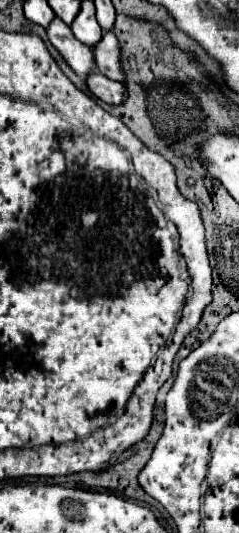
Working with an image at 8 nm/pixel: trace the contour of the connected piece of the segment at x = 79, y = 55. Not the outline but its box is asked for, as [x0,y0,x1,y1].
[47,17,95,77]

